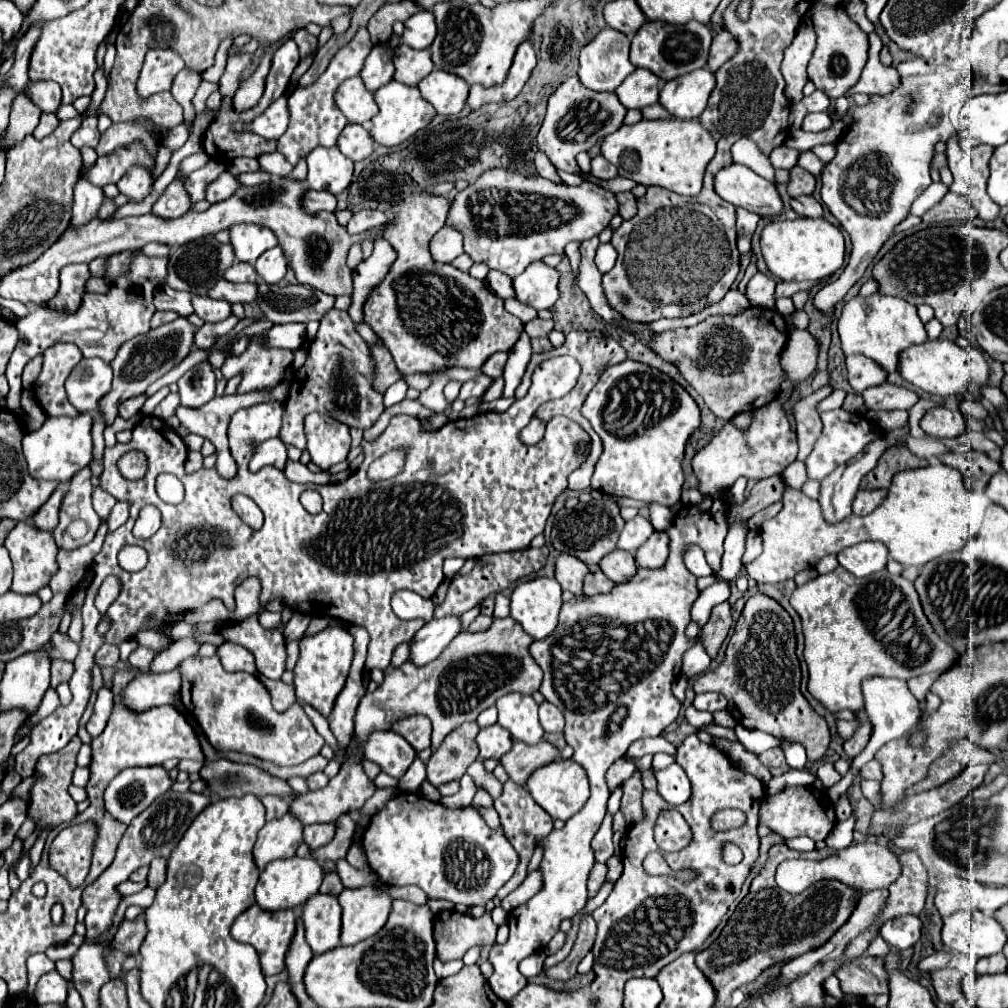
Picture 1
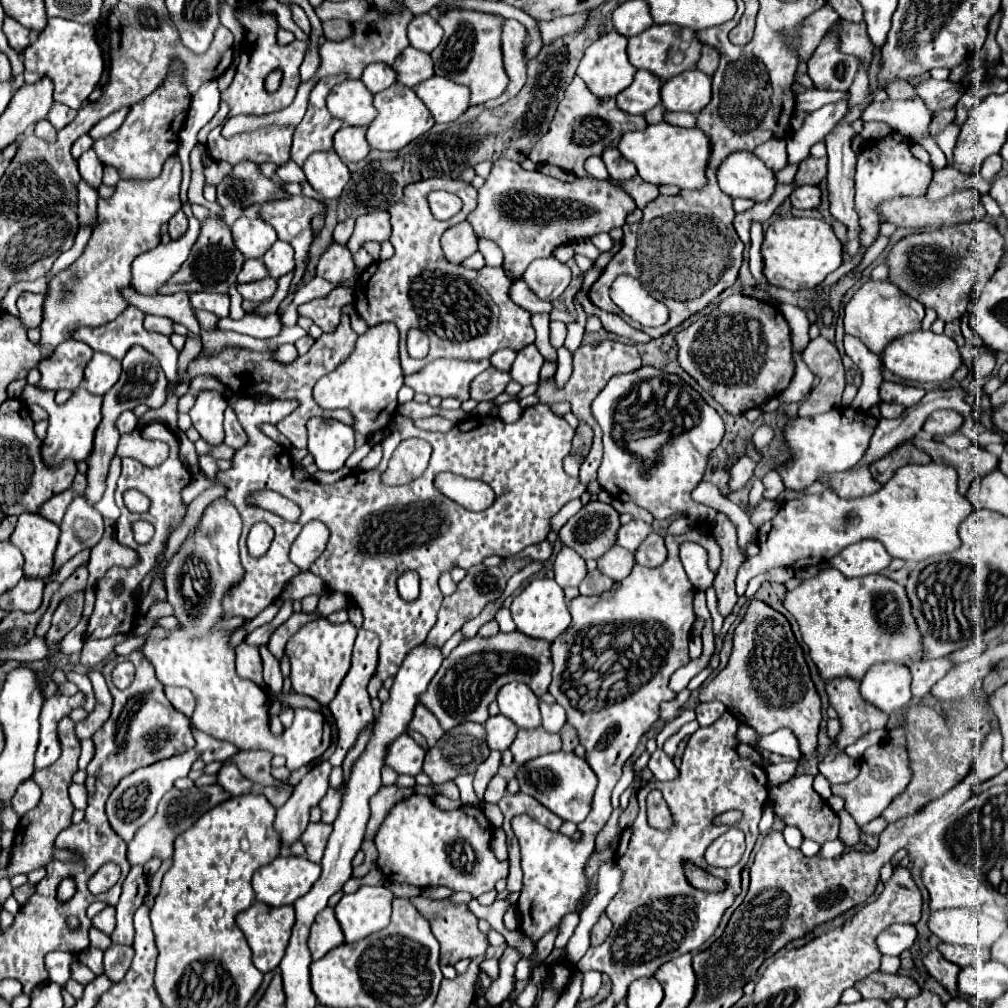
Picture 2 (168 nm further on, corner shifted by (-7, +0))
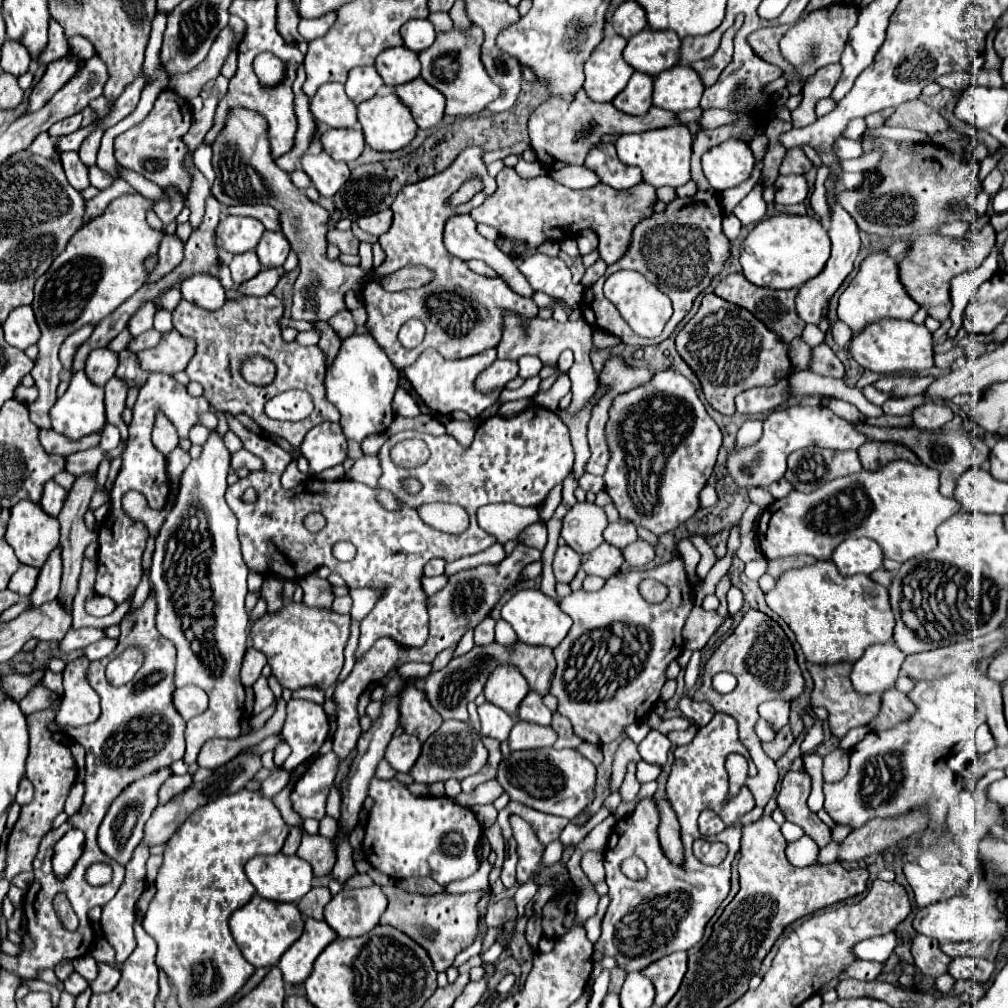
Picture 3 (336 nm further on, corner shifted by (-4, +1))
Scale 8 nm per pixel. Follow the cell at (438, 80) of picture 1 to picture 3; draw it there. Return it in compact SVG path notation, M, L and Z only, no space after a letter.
M421 77L409 83L397 85L395 95L401 99L401 103L409 107L419 129L435 127L443 119L445 97L435 87L425 83Z

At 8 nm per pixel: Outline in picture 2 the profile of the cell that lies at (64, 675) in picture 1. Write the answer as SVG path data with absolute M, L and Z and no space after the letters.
M120 634L120 636L112 636L112 638L104 638L104 640L88 640L82 648L82 654L80 654L80 664L84 668L94 668L98 662L104 662L110 658L110 654L114 654L114 648L124 642L126 636Z

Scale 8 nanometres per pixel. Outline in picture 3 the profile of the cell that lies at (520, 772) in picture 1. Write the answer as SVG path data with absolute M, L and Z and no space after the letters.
M517 721L509 733L509 747L511 747L511 751L551 747L555 743L555 739L557 739L557 733L551 727Z

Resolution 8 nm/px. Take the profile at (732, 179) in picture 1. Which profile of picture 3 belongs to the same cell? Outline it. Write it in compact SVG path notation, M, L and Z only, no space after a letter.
M727 139L701 157L701 167L709 185L717 191L725 191L749 179L755 167L755 157L747 143Z

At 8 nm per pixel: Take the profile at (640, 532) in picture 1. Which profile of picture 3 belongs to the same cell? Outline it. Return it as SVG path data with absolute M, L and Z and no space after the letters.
M619 519L619 521L613 521L613 523L607 525L607 529L603 531L603 539L613 547L623 549L629 543L637 541L637 529L635 529L633 523Z

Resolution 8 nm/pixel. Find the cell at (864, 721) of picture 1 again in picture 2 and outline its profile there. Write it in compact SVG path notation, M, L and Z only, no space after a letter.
M840 678L826 684L830 706L838 712L842 722L842 732L836 738L836 746L844 750L858 738L872 730L884 730L888 726L888 716L876 706L868 704L860 696L860 682Z

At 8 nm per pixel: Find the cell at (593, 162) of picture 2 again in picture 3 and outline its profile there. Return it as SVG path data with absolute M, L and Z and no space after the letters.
M563 167L559 171L551 171L549 175L571 189L589 189L599 183L597 175L585 167Z

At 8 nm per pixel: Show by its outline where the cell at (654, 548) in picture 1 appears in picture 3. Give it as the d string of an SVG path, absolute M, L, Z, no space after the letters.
M637 539L635 543L631 543L631 545L627 545L627 547L623 549L623 557L625 557L625 561L627 561L631 567L643 567L643 565L647 565L649 561L653 561L655 549L653 549L647 541Z

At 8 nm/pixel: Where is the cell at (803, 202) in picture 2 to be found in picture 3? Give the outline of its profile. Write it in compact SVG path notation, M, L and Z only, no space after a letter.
M779 175L775 185L775 203L781 205L795 205L795 203L803 203L809 187L803 175Z

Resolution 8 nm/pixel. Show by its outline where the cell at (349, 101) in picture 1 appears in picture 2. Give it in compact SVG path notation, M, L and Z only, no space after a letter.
M346 80L332 88L326 106L334 118L340 118L348 126L368 126L376 118L372 100L374 94L364 88L362 80Z

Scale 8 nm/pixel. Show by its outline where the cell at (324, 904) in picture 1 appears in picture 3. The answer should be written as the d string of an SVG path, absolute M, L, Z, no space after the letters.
M305 919L303 935L289 947L289 951L281 957L279 969L283 971L283 981L289 987L299 987L313 969L319 953L337 937L337 933L325 923L315 919Z

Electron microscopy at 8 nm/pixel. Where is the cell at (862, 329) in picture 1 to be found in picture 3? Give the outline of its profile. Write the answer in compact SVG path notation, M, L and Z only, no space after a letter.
M885 249L871 251L861 267L857 277L849 283L849 287L839 297L839 319L851 327L853 333L859 333L863 327L867 327L873 321L879 321L883 317L897 317L897 319L911 319L919 311L919 305L909 297L905 291L901 279L899 279L899 267L893 257L885 253Z

